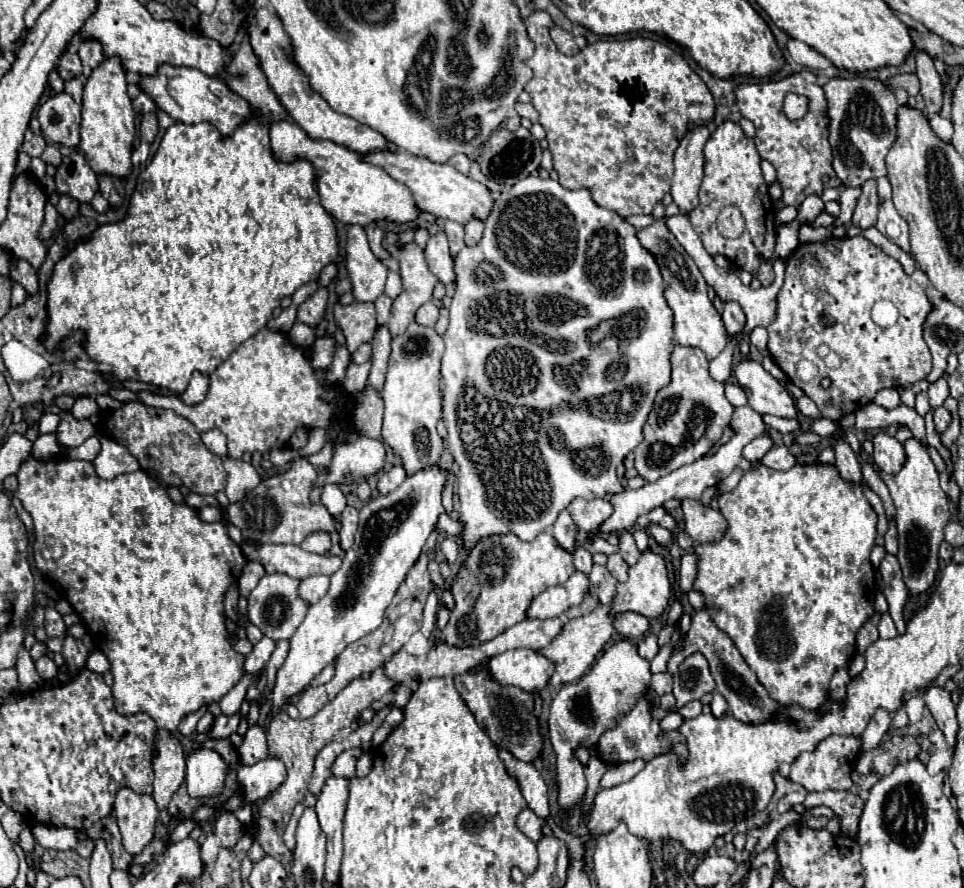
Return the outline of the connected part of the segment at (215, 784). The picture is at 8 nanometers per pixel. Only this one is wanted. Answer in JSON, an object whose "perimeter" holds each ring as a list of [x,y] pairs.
{"perimeter":[[[196,747],[186,759],[186,785],[190,797],[218,797],[230,773],[228,761],[214,749]]]}

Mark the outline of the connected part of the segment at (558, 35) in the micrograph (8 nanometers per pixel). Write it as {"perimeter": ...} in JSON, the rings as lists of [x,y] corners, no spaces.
{"perimeter":[[[554,25],[554,27],[550,29],[550,37],[552,37],[552,41],[556,43],[558,51],[562,51],[564,55],[576,55],[576,53],[578,53],[578,47],[576,47],[576,43],[574,43],[572,33],[568,33],[568,31],[564,31],[564,29],[560,29],[560,27]]]}

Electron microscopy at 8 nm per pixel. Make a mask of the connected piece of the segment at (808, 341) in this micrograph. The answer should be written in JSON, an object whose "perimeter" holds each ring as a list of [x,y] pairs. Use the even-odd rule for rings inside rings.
{"perimeter":[[[862,235],[828,237],[826,241],[800,247],[786,259],[786,277],[776,299],[776,319],[768,325],[768,351],[774,363],[794,383],[798,383],[796,363],[800,359],[814,361],[818,365],[820,375],[812,379],[810,383],[798,383],[798,385],[818,405],[824,417],[836,415],[830,419],[840,419],[842,415],[854,413],[866,403],[870,403],[880,389],[910,385],[910,383],[924,379],[930,373],[932,355],[930,355],[928,345],[924,343],[924,321],[930,311],[932,311],[932,303],[928,299],[928,293],[904,271],[902,263],[898,263],[894,257],[886,255],[882,249],[878,249],[874,243],[870,243]],[[808,261],[816,261],[816,265],[820,267],[818,273],[806,271]],[[878,299],[890,299],[898,307],[900,317],[894,327],[884,329],[872,323],[870,309]],[[824,377],[830,379],[828,389],[820,387],[820,381]],[[826,399],[834,401],[832,407],[826,405]]]}

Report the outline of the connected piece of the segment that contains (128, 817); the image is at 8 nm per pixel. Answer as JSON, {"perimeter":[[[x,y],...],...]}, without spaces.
{"perimeter":[[[130,787],[116,793],[114,817],[118,821],[124,849],[138,855],[154,837],[158,807],[152,795],[138,795]]]}

